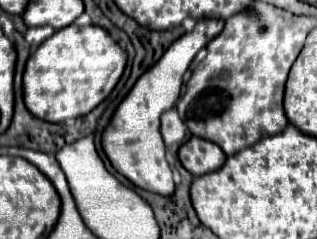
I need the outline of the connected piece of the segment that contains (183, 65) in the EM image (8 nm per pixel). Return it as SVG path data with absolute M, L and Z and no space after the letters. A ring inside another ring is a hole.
M198 20L192 32L186 32L180 36L172 46L164 52L164 56L156 62L154 68L146 70L132 90L126 94L126 98L118 104L114 116L110 118L108 126L102 132L102 148L110 160L110 164L128 178L134 186L158 192L158 194L172 194L174 192L174 180L172 170L166 162L166 148L160 134L160 116L170 110L178 96L182 86L182 76L188 70L190 62L198 54L200 48L204 48L214 36L218 36L224 28L222 20Z

